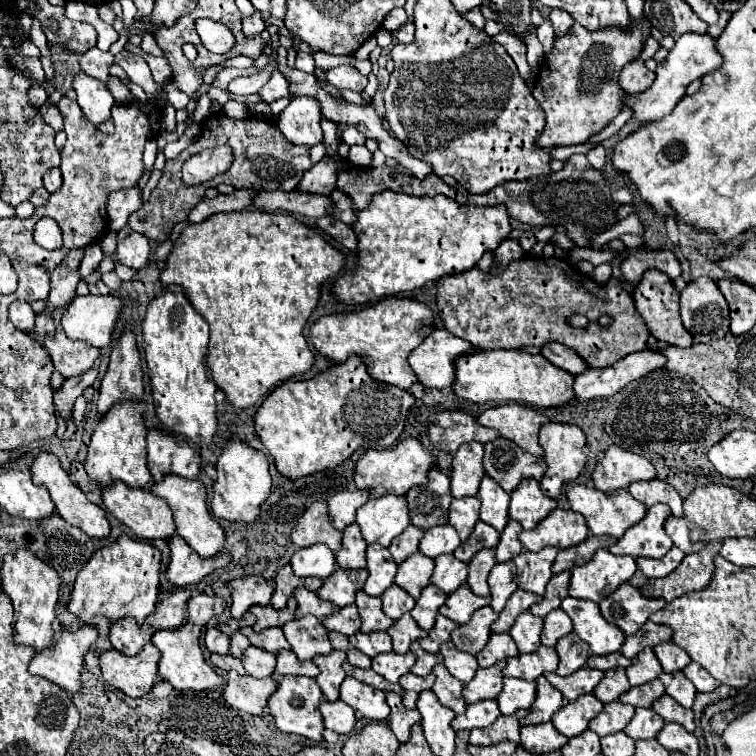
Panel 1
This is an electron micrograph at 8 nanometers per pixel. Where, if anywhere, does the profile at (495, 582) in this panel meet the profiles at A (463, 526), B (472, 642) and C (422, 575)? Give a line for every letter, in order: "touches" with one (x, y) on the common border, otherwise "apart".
A: apart
B: touches (493, 609)
C: apart

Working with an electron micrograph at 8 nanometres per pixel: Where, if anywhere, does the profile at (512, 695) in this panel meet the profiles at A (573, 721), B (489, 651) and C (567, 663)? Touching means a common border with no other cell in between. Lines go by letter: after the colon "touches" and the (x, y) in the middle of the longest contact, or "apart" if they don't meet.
A: apart
B: apart
C: apart

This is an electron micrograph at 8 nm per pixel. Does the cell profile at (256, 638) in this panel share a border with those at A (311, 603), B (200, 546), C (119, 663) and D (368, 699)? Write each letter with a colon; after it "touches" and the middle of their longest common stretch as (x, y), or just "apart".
A: apart
B: apart
C: apart
D: apart

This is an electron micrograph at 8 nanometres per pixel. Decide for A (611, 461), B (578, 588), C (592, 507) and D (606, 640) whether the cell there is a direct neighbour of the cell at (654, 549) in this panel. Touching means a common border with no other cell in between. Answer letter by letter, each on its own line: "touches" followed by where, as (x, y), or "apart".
A: apart
B: touches (621, 555)
C: touches (633, 525)
D: apart

